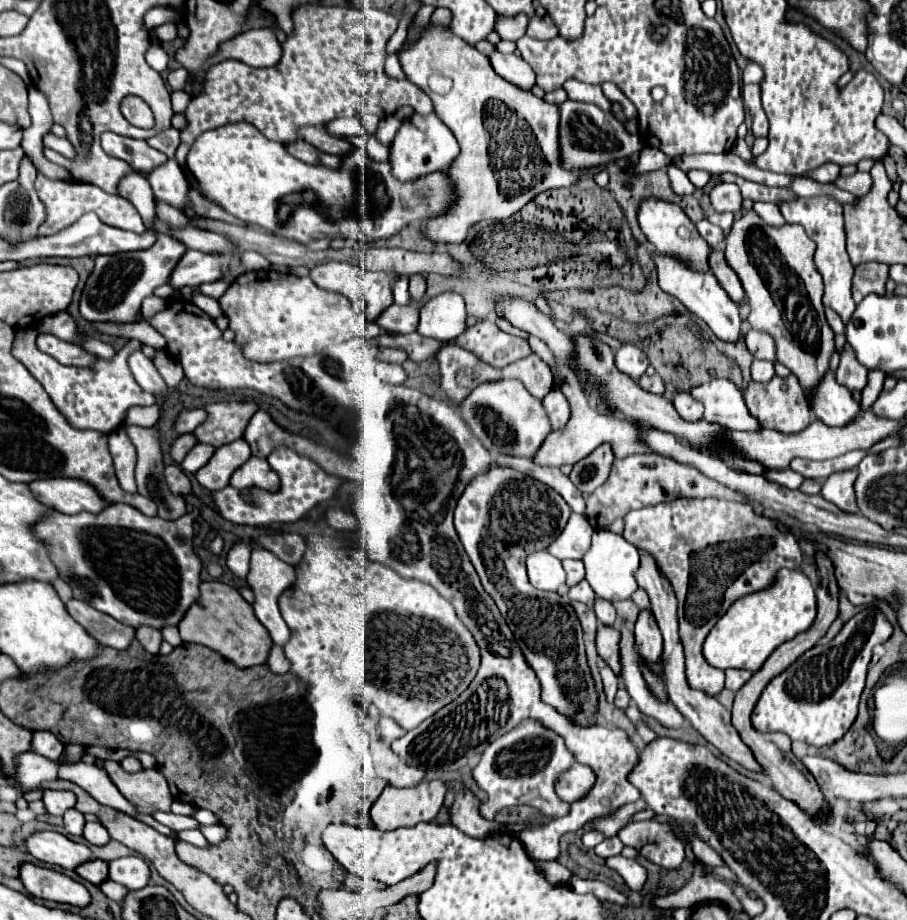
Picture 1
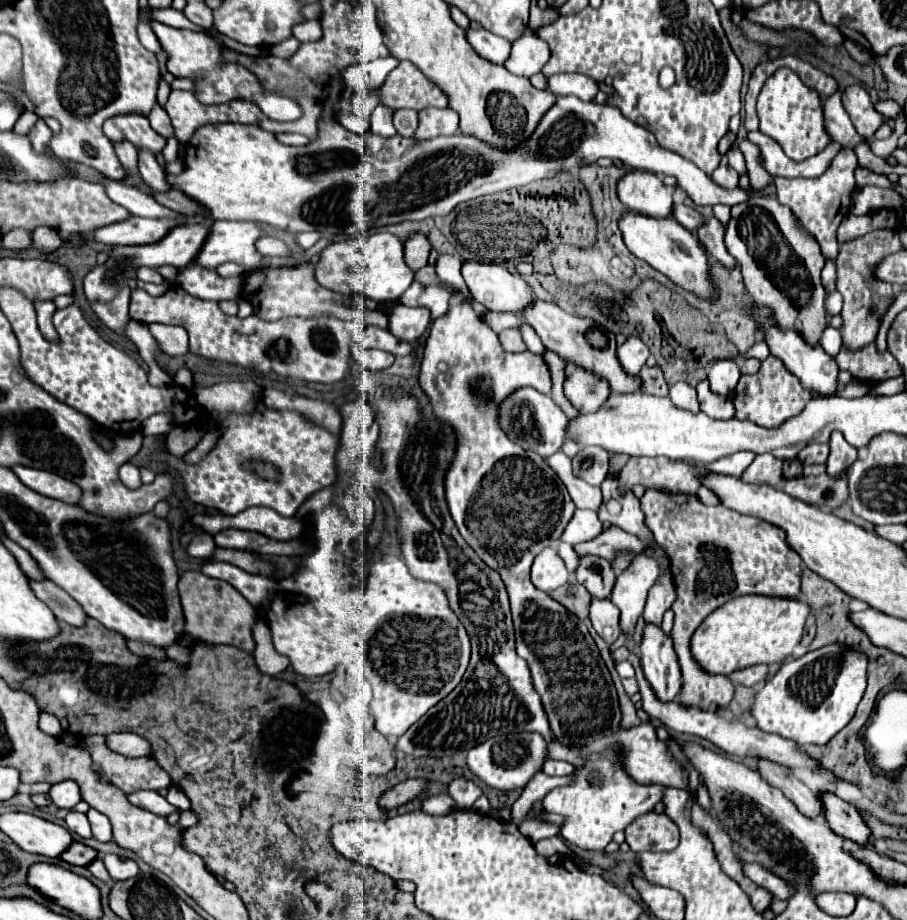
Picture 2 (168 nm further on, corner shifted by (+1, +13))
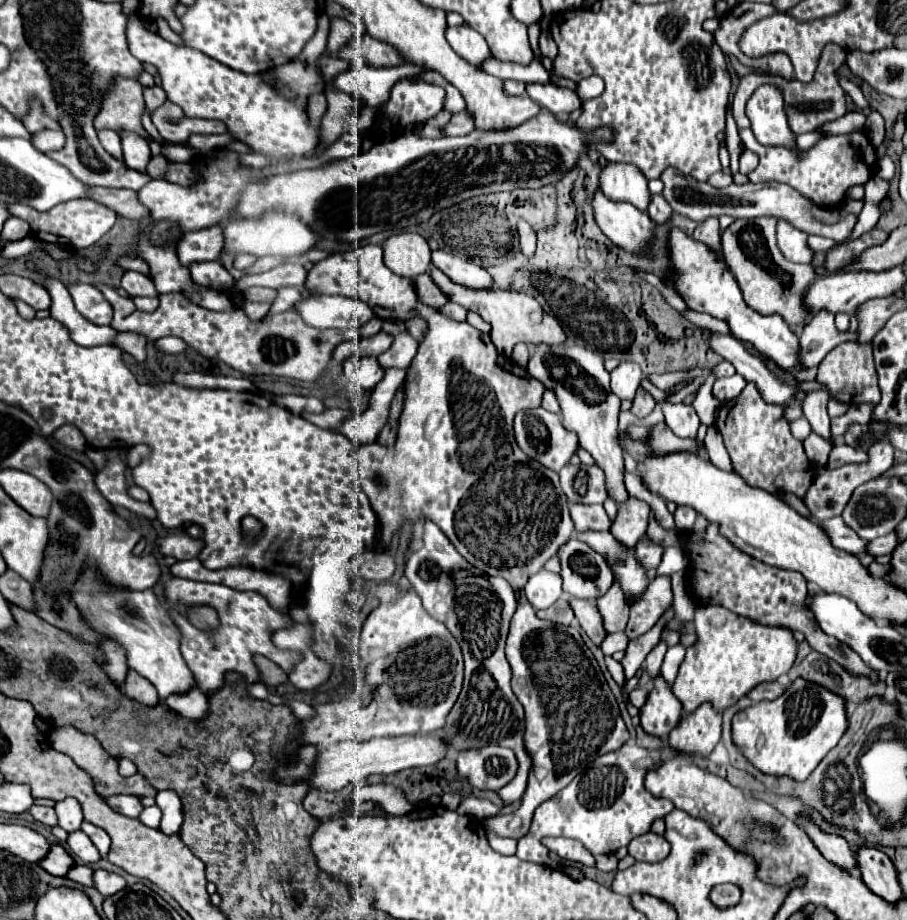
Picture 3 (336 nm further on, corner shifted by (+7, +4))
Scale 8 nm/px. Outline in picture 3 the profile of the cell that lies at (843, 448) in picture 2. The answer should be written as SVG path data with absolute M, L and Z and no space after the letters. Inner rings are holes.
M823 389L817 391L807 391L801 407L803 415L809 421L811 429L819 433L825 439L831 439L831 429L829 429L829 415L827 415L827 403L829 403L829 393Z

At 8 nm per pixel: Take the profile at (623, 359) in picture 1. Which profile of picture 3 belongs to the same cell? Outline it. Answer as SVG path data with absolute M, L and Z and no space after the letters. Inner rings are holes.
M623 361L615 371L611 371L611 391L619 399L633 401L635 391L641 385L641 379L643 379L643 373L641 373L639 365L631 363L631 361Z

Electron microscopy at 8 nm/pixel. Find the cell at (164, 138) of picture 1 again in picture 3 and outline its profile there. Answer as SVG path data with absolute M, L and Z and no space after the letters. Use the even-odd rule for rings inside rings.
M143 87L143 99L145 99L145 105L149 111L153 111L155 107L159 107L163 101L167 101L165 97L165 91L161 87Z

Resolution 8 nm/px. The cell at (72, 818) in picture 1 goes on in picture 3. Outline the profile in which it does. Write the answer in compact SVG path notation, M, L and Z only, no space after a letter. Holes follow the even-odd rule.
M77 831L77 833L69 835L67 845L73 849L73 853L75 853L75 855L85 863L85 865L91 865L91 863L101 861L99 851L95 849L95 845L87 839L87 835L85 835L83 831Z

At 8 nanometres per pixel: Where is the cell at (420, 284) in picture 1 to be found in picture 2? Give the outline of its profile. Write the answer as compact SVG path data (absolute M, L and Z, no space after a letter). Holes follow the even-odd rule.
M415 234L411 236L407 242L405 242L405 262L407 266L417 272L419 268L427 266L427 258L429 258L429 240L421 234Z

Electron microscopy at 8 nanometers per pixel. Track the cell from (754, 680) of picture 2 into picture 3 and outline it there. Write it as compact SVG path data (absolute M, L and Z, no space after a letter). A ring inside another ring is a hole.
M777 681L773 683L761 683L761 687L755 687L751 693L749 693L749 699L753 703L759 703L759 701L773 701L777 697L781 697L787 689L783 685L779 685Z

